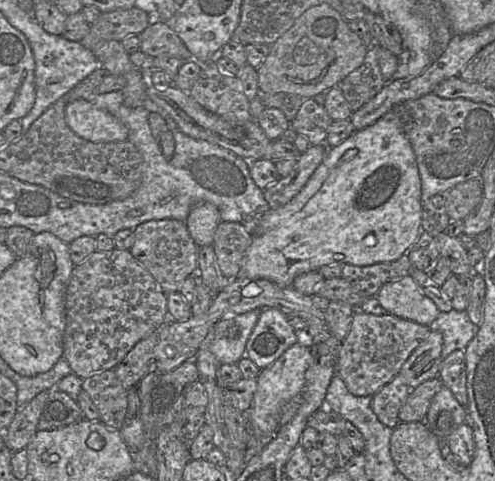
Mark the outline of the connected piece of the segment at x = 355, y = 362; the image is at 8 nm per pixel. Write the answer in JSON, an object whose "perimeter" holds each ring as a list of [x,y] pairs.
{"perimeter":[[[356,310],[349,332],[343,340],[339,351],[335,365],[335,375],[344,381],[351,394],[355,396],[373,396],[400,373],[403,364],[412,352],[428,337],[430,331],[431,329],[428,326],[392,314],[374,315]]]}

